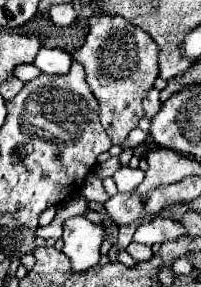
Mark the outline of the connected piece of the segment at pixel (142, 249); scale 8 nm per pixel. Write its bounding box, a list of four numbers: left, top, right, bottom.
[127,243,151,261]

